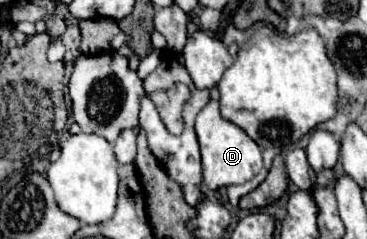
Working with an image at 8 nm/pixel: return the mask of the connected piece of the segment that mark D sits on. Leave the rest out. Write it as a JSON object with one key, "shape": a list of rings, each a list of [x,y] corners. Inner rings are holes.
{"shape":[[[209,101],[195,121],[195,131],[199,137],[201,147],[201,161],[203,161],[203,181],[209,189],[219,189],[235,183],[245,183],[253,179],[261,167],[261,149],[259,145],[235,123],[227,121],[219,113],[219,101]]]}

